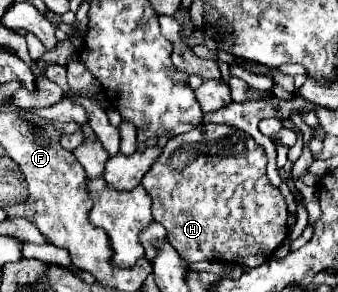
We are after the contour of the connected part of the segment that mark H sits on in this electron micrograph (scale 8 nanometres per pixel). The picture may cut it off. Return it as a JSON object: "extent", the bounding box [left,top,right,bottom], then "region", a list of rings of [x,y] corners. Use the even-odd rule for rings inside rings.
{"extent":[141,124,287,266],"region":[[[201,124],[165,144],[151,170],[143,176],[141,186],[153,198],[151,210],[155,222],[167,228],[171,246],[185,260],[219,260],[239,266],[259,266],[273,258],[275,248],[279,248],[287,236],[287,204],[283,194],[267,180],[265,166],[265,150],[245,132],[221,124]]]}

